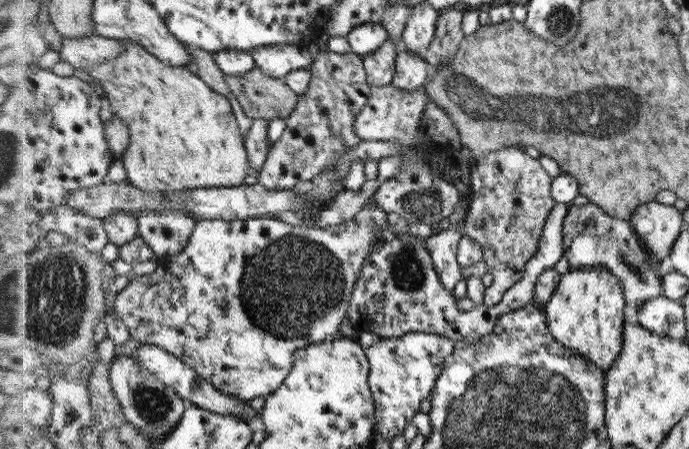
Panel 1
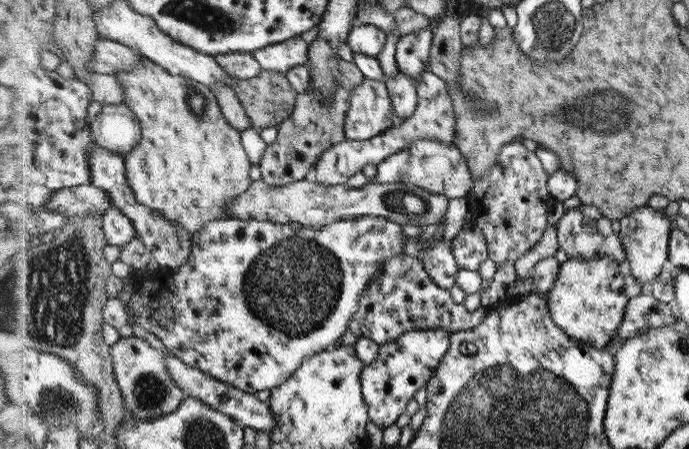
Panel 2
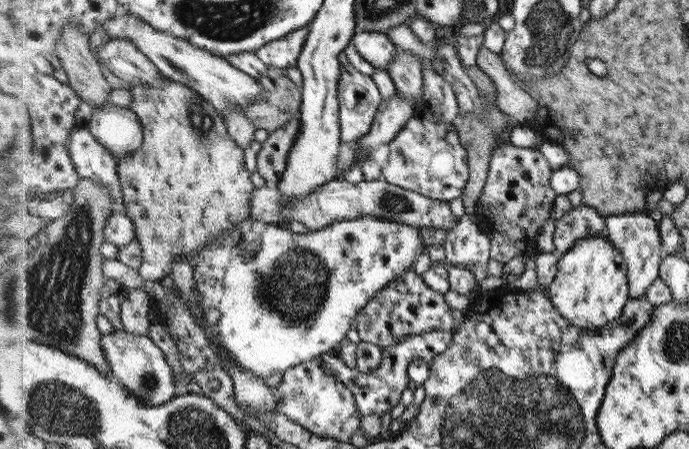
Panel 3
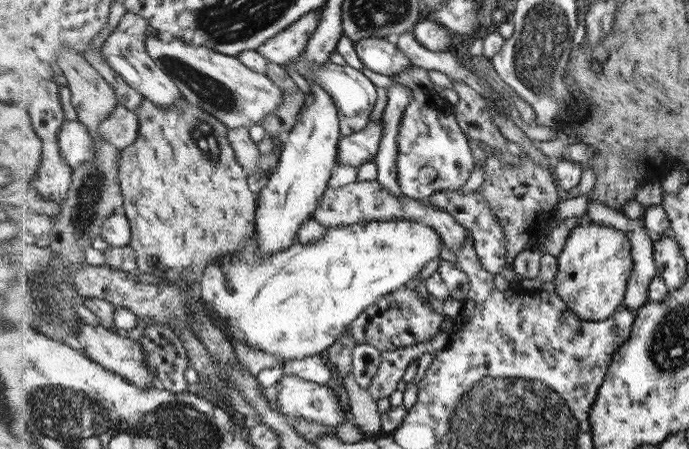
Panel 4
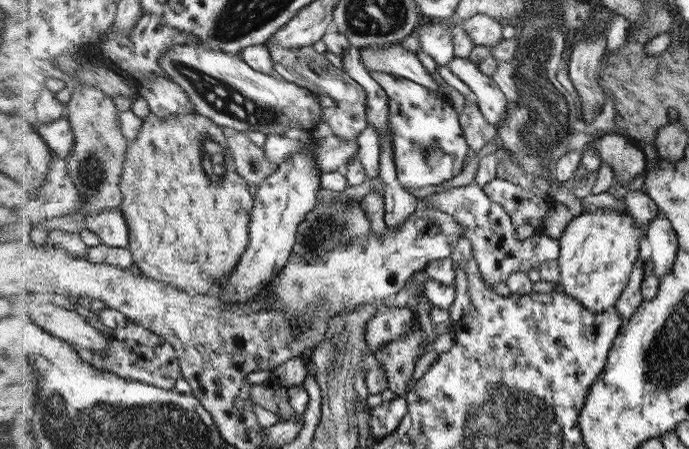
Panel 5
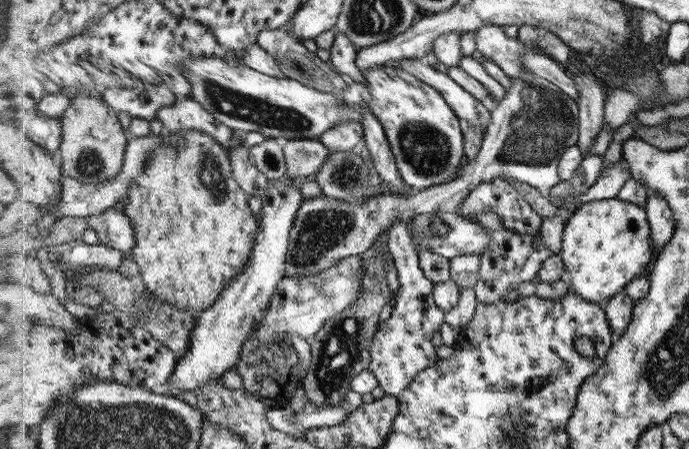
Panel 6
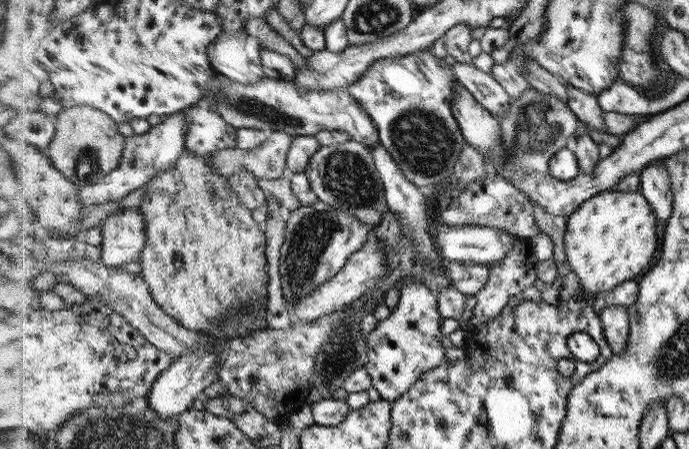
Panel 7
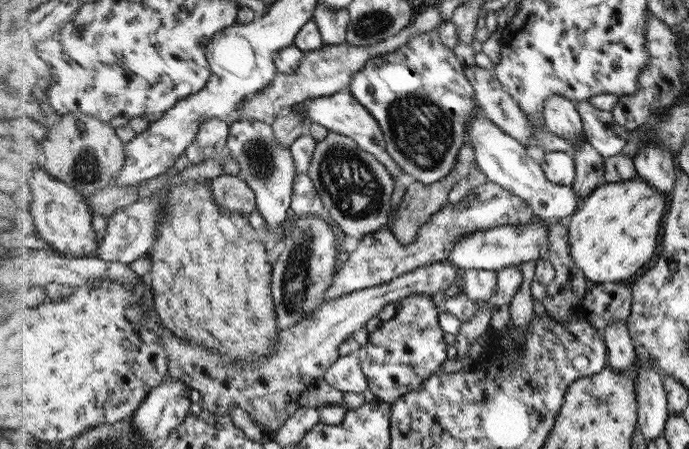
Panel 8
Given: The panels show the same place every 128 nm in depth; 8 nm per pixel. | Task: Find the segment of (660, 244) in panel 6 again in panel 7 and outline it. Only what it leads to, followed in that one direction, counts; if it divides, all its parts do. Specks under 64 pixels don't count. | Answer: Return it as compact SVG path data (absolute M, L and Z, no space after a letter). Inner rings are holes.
M653 161L640 172L641 192L653 210L662 230L665 230L673 212L672 182L661 161Z

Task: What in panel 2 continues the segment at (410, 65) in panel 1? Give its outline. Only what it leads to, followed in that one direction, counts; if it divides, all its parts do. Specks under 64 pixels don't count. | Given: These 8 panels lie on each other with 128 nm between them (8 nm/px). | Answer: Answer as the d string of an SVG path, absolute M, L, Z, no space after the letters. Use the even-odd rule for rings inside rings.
M396 62L390 63L390 72L396 72L394 76L384 78L385 86L390 92L392 99L392 109L396 113L394 126L402 124L402 121L412 117L417 105L417 85L414 85L414 79L408 77L398 69Z

